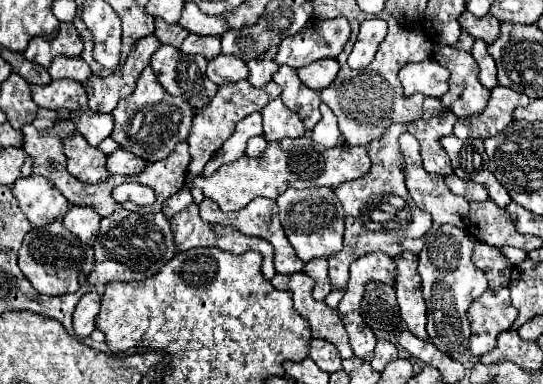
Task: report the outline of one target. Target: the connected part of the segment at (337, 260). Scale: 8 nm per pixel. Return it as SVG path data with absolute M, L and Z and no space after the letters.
M393 124L385 134L371 144L367 144L367 152L371 158L371 170L357 180L339 184L335 188L335 194L345 210L345 242L343 250L329 256L329 278L335 288L345 288L349 282L349 266L359 256L365 256L369 252L387 252L389 256L399 256L403 252L401 242L405 238L421 238L429 232L433 226L431 214L425 210L419 210L415 202L411 200L405 178L401 172L403 156L399 152L397 138L407 132L405 124Z

